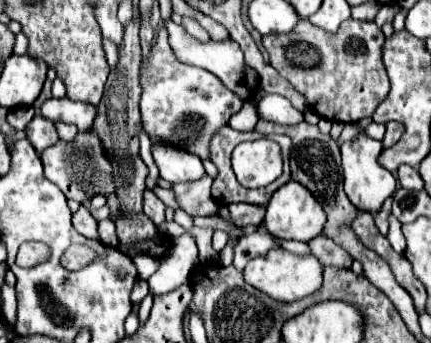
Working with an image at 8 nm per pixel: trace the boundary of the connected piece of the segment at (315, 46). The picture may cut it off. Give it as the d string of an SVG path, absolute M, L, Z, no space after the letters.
M301 19L293 31L265 35L261 43L269 53L269 63L305 95L319 117L357 123L363 117L371 117L389 93L389 77L381 61L383 41L385 37L375 23L347 19L337 33L327 33Z

